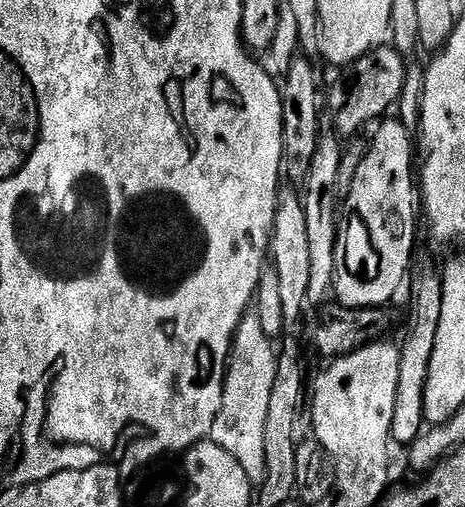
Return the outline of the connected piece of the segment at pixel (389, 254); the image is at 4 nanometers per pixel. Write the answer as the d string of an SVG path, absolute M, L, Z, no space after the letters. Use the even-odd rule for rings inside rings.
M387 117L378 124L379 132L376 133L372 139L369 139L369 146L367 148L367 155L361 161L361 167L357 169L356 176L353 177L351 191L345 196L345 222L342 224L341 239L339 245L339 253L335 256L335 286L333 288L334 298L342 307L348 308L364 308L364 307L383 307L390 304L390 299L394 297L399 291L399 286L404 286L405 280L408 278L412 256L417 250L415 244L415 211L417 215L417 175L411 172L411 139L413 139L412 132L405 129L405 125L400 123L398 118Z

